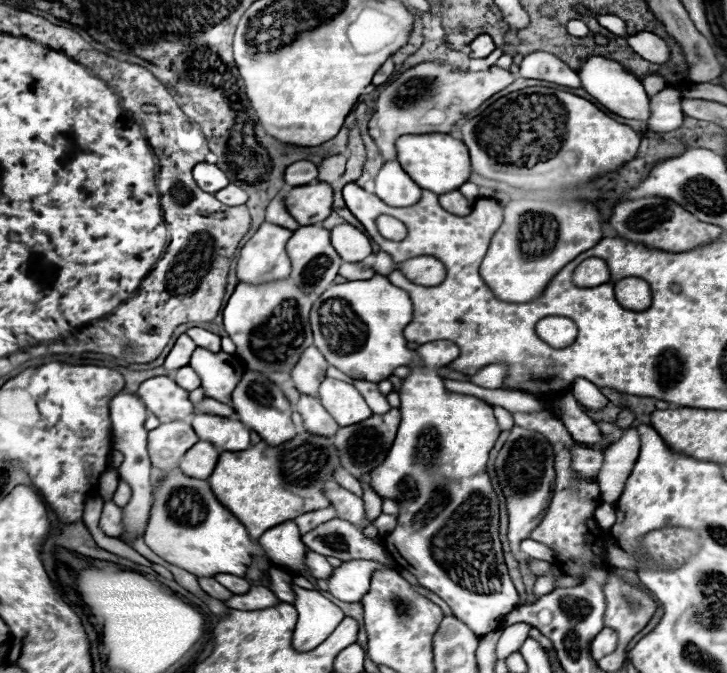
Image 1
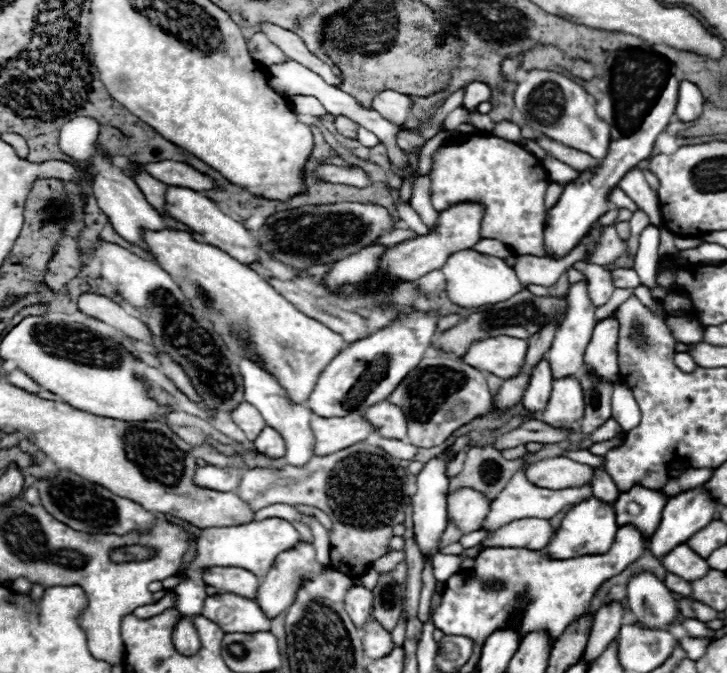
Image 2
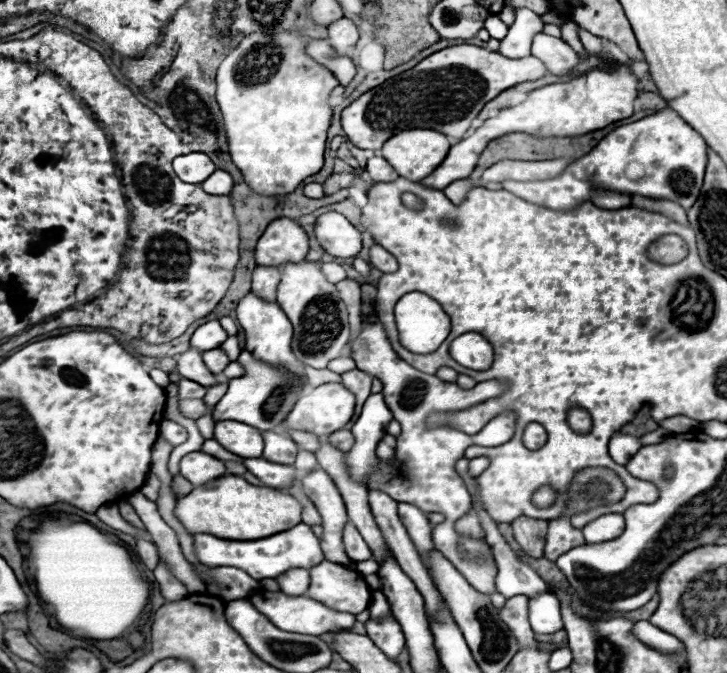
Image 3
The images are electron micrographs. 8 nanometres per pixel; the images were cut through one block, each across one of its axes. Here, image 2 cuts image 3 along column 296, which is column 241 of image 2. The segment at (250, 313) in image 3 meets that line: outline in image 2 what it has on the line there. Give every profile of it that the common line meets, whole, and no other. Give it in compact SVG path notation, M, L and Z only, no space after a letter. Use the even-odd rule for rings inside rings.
M240 360L240 374L244 376L244 398L264 416L266 424L276 428L280 436L284 436L286 444L286 462L290 466L304 466L314 456L314 436L310 428L310 416L312 412L306 406L292 404L286 392L280 388L276 378L272 378L268 372L264 372L258 364L252 360Z

